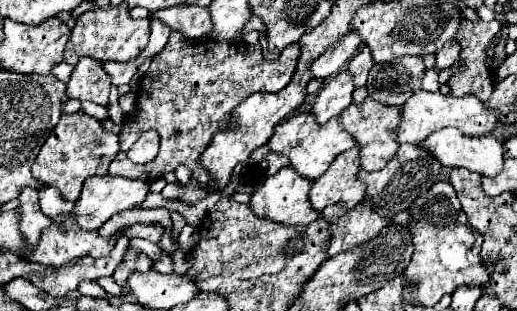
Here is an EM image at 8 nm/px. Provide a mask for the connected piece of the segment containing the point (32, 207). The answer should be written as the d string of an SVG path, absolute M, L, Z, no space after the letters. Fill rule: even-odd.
M24 190L24 212L18 216L20 216L18 228L20 228L26 244L36 246L42 232L46 228L50 228L50 224L52 224L52 220L40 210L36 190Z

